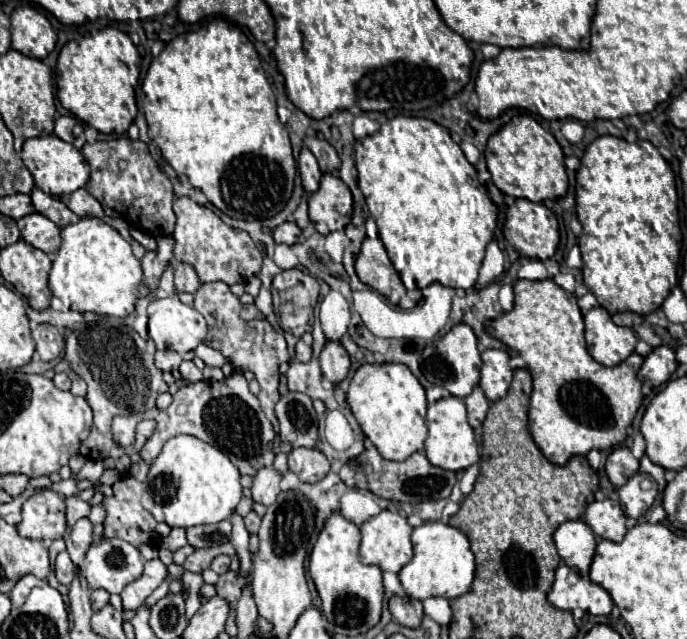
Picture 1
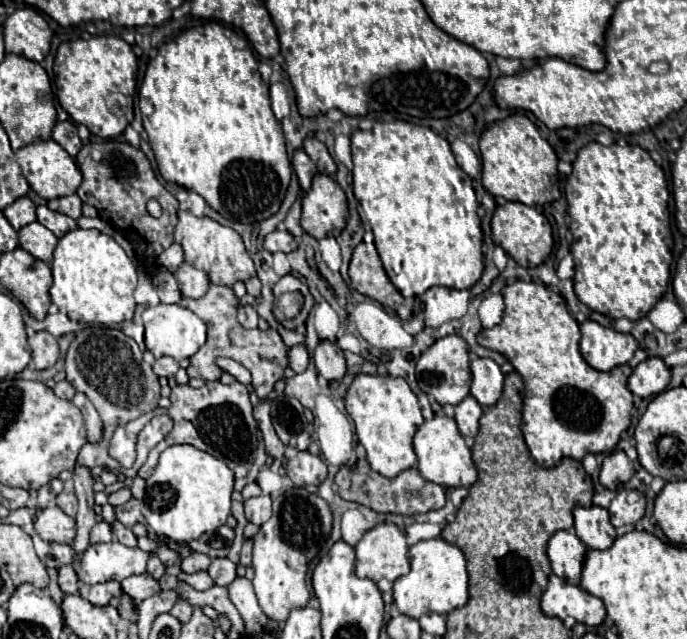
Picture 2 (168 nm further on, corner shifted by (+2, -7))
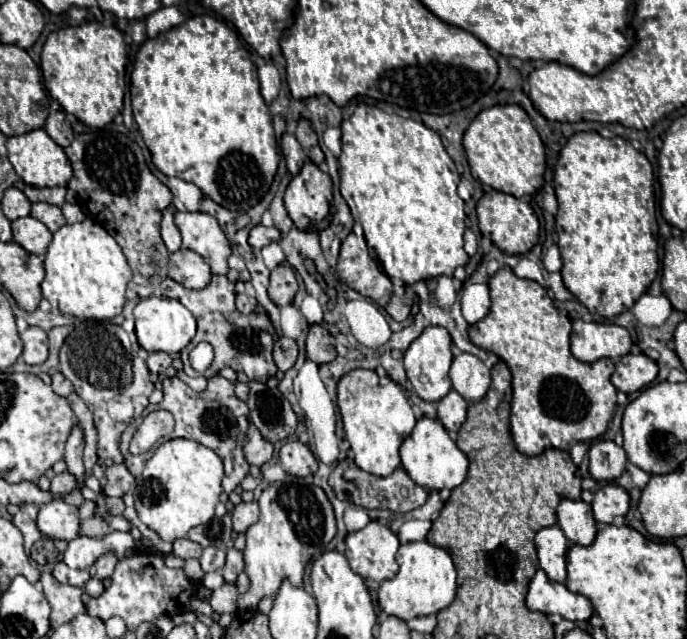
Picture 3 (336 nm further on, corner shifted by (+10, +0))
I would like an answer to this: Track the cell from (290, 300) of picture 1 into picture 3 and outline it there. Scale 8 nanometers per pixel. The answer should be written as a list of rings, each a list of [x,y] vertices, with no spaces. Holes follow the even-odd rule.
[[[288,265],[274,267],[272,273],[270,273],[270,287],[268,287],[270,299],[278,307],[290,305],[296,291],[298,291],[298,281],[296,281],[296,275],[294,275],[292,267],[288,267]]]

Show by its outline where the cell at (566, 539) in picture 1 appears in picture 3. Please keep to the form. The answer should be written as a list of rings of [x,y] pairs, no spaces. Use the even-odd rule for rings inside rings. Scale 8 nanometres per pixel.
[[[558,525],[544,527],[534,537],[536,551],[540,551],[540,569],[558,583],[566,581],[566,551],[568,551],[568,539],[564,537],[562,529]]]

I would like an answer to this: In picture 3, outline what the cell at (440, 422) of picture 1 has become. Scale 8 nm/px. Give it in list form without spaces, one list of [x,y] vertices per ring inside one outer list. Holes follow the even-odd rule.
[[[422,417],[416,423],[410,439],[406,439],[402,443],[400,459],[402,459],[404,471],[410,475],[410,479],[416,485],[420,485],[424,489],[430,489],[430,491],[432,489],[434,491],[454,489],[466,479],[466,473],[468,473],[468,459],[466,459],[466,455],[448,437],[448,433],[442,427],[442,423],[434,421],[434,419],[428,419],[428,417]]]

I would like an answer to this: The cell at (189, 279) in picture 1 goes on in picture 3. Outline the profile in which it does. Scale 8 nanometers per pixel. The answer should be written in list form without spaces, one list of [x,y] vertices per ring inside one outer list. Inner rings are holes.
[[[178,249],[170,255],[168,277],[188,289],[204,289],[212,279],[212,271],[198,253],[190,249]]]

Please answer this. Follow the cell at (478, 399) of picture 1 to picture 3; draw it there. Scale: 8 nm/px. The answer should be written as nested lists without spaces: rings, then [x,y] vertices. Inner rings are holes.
[[[454,389],[436,403],[438,421],[440,421],[450,433],[456,433],[456,431],[460,429],[460,425],[466,421],[466,409],[468,409],[468,403],[466,403],[464,397],[462,397],[460,393],[456,393]]]

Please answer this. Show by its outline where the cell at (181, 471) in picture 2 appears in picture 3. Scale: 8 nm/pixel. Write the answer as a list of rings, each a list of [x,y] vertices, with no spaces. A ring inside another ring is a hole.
[[[172,439],[162,443],[152,459],[148,459],[142,475],[136,479],[136,491],[134,491],[134,505],[138,511],[140,521],[156,531],[160,535],[162,541],[176,541],[180,537],[186,537],[188,531],[196,525],[202,525],[206,521],[210,521],[214,517],[214,509],[220,501],[220,493],[222,493],[222,477],[224,477],[224,467],[222,467],[222,459],[208,447],[190,441],[190,439]]]

